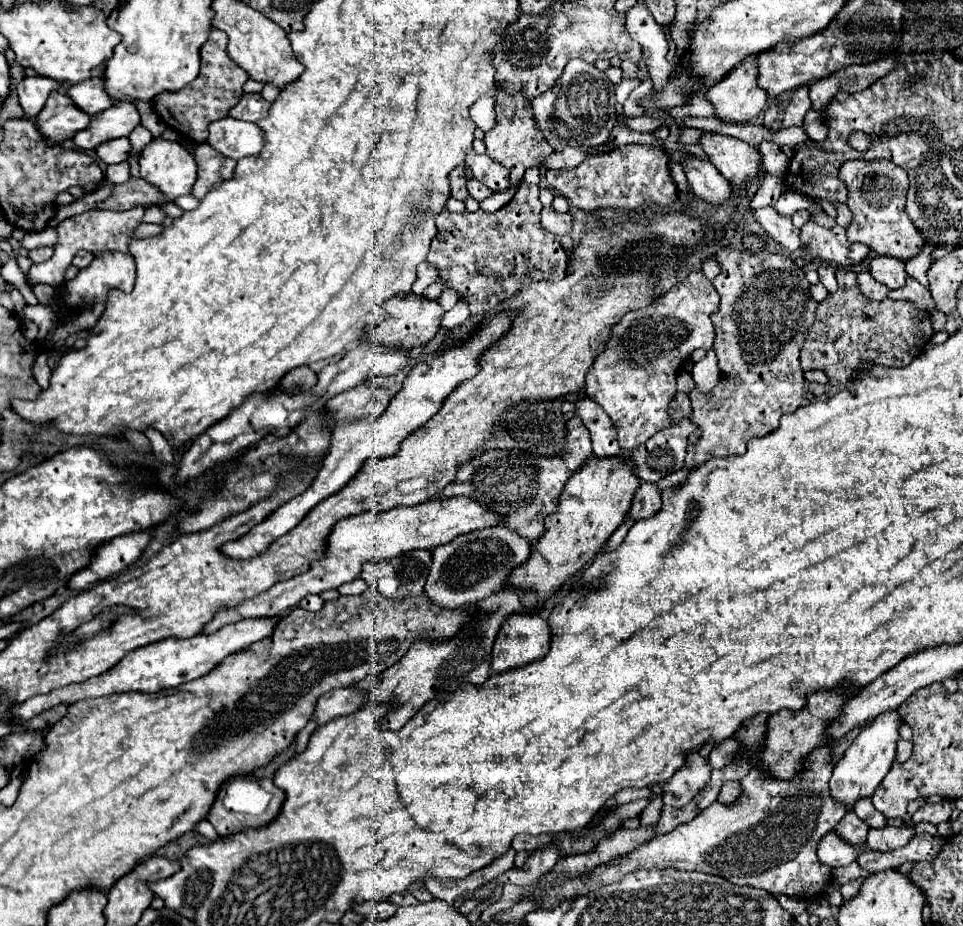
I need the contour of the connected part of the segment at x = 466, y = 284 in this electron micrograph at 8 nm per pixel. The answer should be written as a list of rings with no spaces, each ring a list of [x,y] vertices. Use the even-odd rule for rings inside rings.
[[[521,182],[515,196],[509,204],[499,208],[497,212],[461,212],[453,214],[449,210],[443,210],[437,214],[437,234],[431,242],[431,250],[427,254],[427,262],[433,264],[439,272],[439,278],[443,280],[443,288],[453,288],[459,294],[459,300],[467,302],[469,312],[487,312],[495,308],[499,302],[511,298],[521,284],[531,280],[561,280],[567,272],[567,254],[561,248],[561,242],[547,232],[539,222],[539,212],[543,204],[539,200],[539,186],[531,186],[527,182]]]

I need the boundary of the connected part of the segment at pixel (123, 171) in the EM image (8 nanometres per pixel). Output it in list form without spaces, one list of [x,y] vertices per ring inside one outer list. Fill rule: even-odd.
[[[126,160],[120,164],[109,165],[105,173],[107,181],[102,181],[101,186],[124,184],[129,180],[130,176],[129,161]]]

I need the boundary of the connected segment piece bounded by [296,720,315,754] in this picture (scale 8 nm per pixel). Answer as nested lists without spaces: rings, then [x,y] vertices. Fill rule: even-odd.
[[[311,720],[296,737],[296,754],[303,752],[308,744],[309,738],[315,730],[315,720]]]

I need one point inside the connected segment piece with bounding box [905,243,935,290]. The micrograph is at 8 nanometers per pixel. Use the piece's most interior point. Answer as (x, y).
(917, 267)

